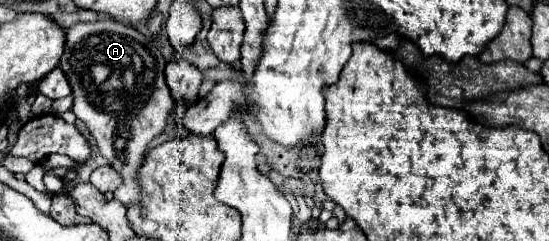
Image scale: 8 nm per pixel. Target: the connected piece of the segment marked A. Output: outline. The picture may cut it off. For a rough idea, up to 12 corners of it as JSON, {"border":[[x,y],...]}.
{"border":[[112,19],[66,29],[72,111],[140,201],[176,109],[160,49]]}

